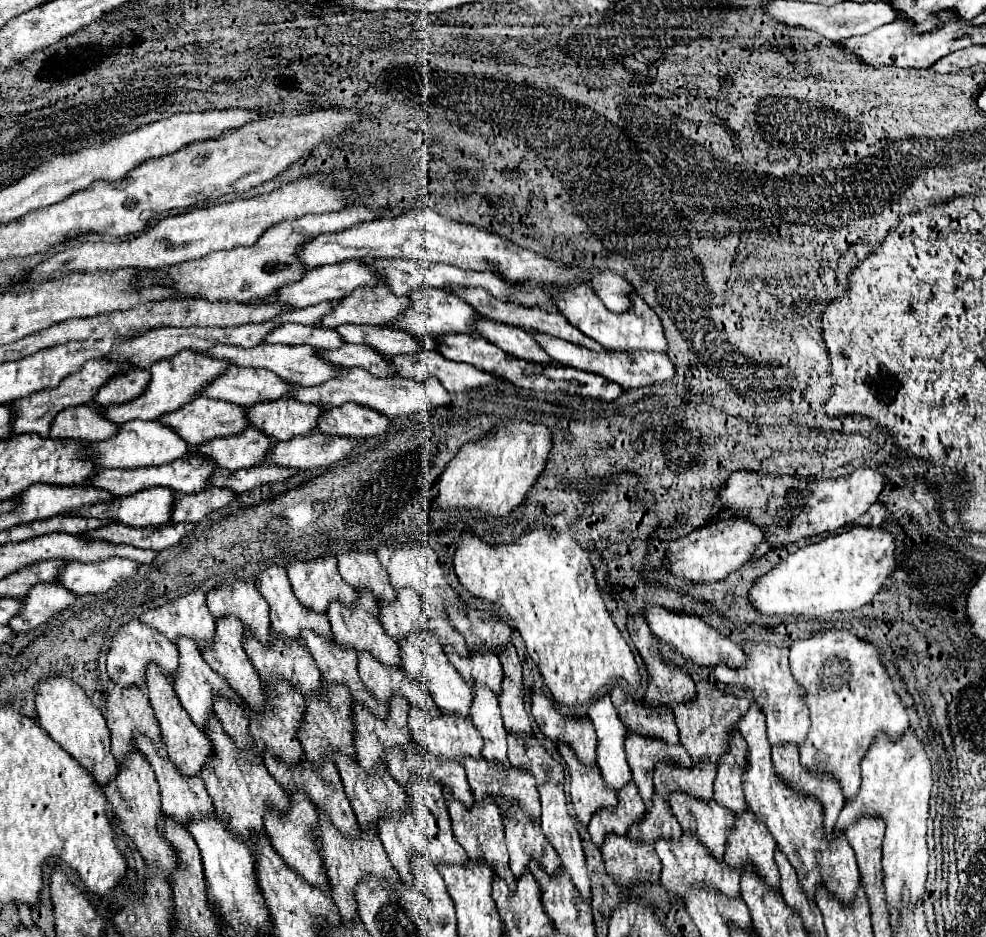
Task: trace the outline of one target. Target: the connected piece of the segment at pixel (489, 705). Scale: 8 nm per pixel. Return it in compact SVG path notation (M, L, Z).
M474 686L474 710L472 722L480 730L484 738L484 758L500 764L504 770L510 768L510 760L506 756L506 738L508 732L504 728L502 712L498 708L498 696L492 694L486 686Z

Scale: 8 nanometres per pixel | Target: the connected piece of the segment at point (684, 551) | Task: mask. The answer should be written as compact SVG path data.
M720 518L708 526L696 528L692 534L670 540L666 548L666 570L676 578L686 578L688 582L708 584L724 580L730 572L738 570L750 560L750 554L762 544L762 532L748 520L726 520Z

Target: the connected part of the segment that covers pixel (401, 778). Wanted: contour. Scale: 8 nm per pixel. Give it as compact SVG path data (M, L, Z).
M390 750L390 762L388 762L388 772L390 776L406 788L408 784L408 774L404 774L404 754L400 750Z

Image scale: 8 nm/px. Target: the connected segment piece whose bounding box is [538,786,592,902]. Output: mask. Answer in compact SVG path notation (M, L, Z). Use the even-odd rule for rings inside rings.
M542 786L542 790L538 790L538 792L540 792L540 802L542 802L542 818L540 818L542 832L548 838L548 842L556 848L556 852L562 860L562 866L570 874L572 884L582 894L582 900L592 902L592 890L590 890L590 878L588 878L588 870L586 870L586 862L584 862L584 852L582 852L576 822L572 820L572 816L568 814L568 808L566 808L564 790L562 790L562 786Z

